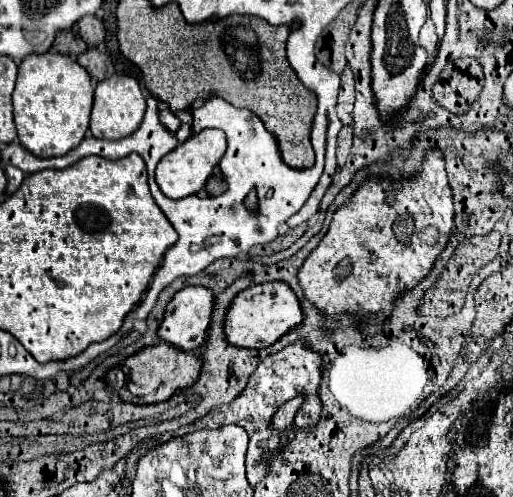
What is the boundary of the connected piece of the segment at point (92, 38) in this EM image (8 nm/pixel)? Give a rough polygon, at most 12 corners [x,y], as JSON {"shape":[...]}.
{"shape":[[84,16],[78,32],[88,46],[104,42],[104,24]]}

